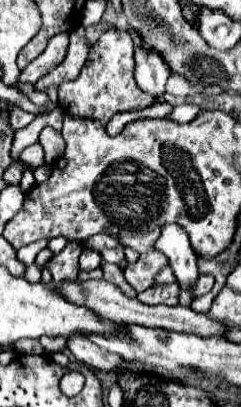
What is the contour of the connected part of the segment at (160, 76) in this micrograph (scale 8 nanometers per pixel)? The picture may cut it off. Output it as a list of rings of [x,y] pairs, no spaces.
[[[139,45],[135,47],[135,79],[139,83],[139,87],[153,95],[155,101],[163,101],[165,95],[165,83],[169,79],[169,71],[167,67],[163,67],[163,59],[159,59],[159,55],[151,55],[149,51],[139,51]]]

